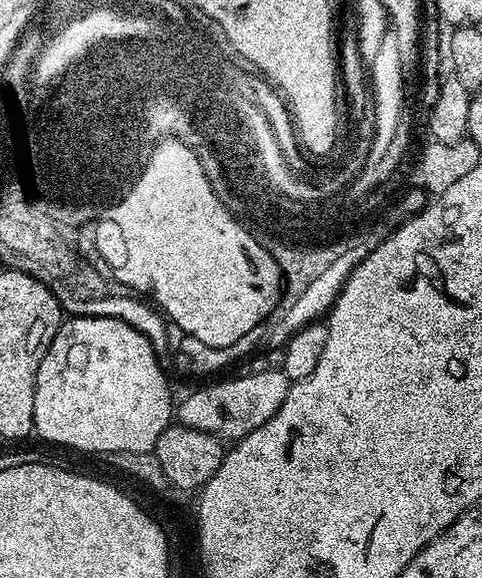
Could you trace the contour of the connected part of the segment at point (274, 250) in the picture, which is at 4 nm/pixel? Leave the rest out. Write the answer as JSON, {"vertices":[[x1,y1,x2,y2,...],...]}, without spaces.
{"vertices":[[265,243,264,248,271,253,279,265,284,279,283,294,276,309,268,315,260,326,245,333,239,341,235,341,234,345,211,346,204,344,198,338,182,336,182,341,175,355,175,367,179,372,191,377,203,377,211,374,214,376,227,365,248,358,258,349,280,350,297,331,301,331,311,322,316,322,332,308,336,302,337,292,345,283,346,277,340,273,331,273,333,266,326,262,326,253,318,253,317,251,303,253,290,250,289,247,281,247,281,243]]}

